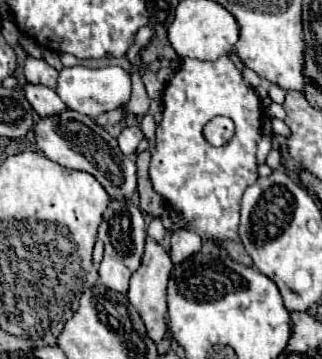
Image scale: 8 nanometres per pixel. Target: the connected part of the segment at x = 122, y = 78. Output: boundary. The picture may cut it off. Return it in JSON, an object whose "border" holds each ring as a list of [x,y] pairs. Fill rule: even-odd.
{"border":[[[73,66],[73,68],[63,68],[59,72],[55,92],[69,108],[73,108],[81,114],[87,114],[89,118],[97,118],[99,114],[125,106],[129,102],[131,78],[119,66],[105,66],[105,68],[95,68],[95,70],[83,68],[83,66]]]}

